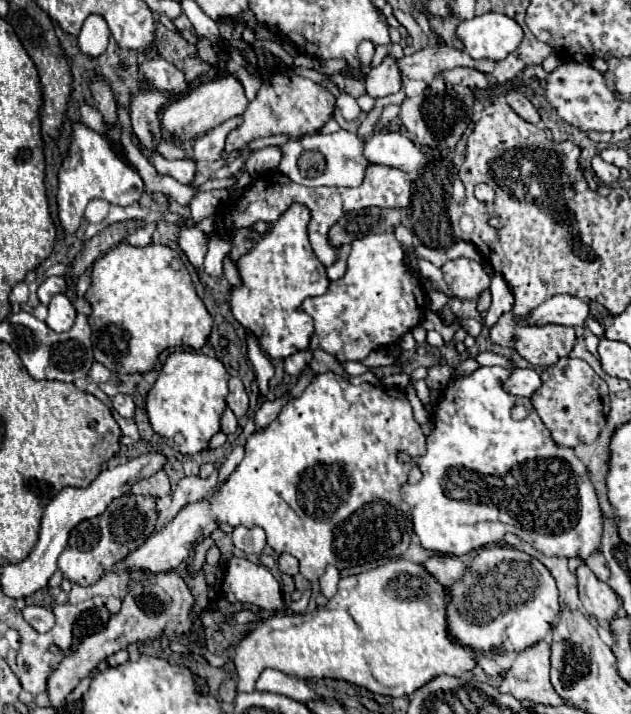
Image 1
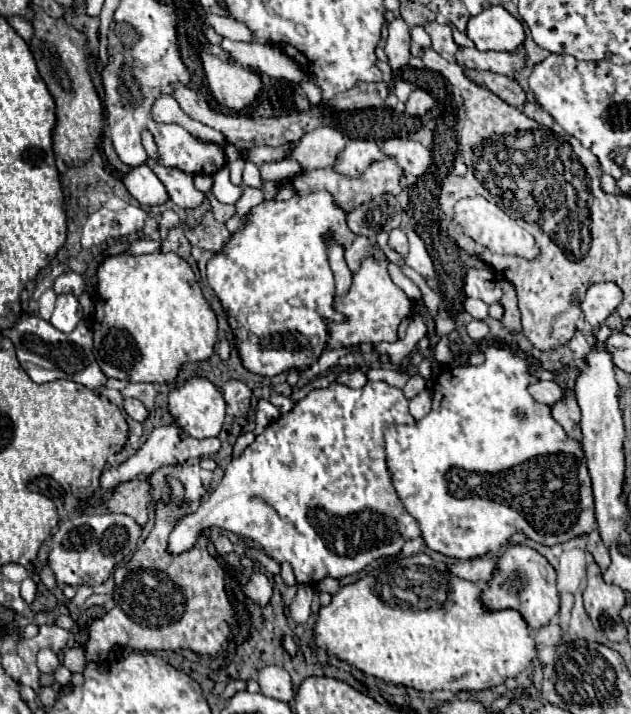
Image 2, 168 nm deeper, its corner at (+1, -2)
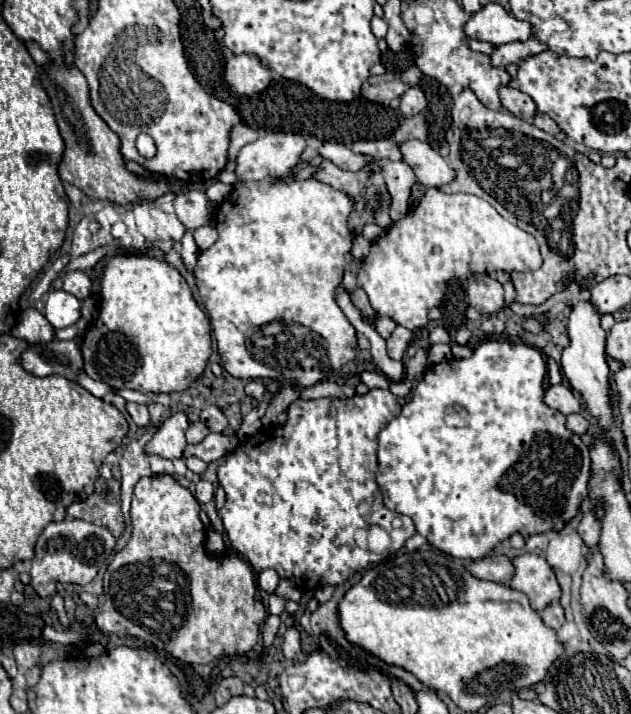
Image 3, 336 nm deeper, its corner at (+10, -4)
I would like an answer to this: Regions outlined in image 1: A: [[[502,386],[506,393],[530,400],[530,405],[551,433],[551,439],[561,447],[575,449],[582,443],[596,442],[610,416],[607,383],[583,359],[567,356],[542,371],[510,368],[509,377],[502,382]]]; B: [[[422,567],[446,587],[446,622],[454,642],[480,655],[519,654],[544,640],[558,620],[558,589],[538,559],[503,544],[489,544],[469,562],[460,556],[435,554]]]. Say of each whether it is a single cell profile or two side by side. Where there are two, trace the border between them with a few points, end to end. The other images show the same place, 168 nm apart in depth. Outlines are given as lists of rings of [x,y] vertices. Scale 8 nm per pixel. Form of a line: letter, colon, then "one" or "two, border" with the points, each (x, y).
A: two, border (540, 371), (541, 383), (527, 397)
B: two, border (466, 562), (465, 571), (461, 578), (446, 587)

